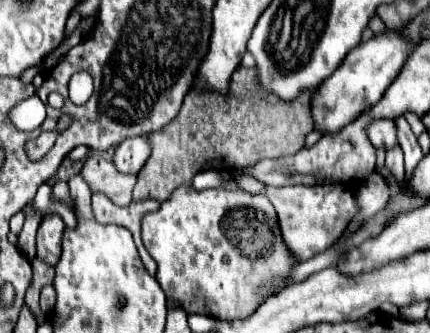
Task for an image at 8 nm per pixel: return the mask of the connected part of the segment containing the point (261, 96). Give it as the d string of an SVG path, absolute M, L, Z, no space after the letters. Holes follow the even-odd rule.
M238 67L230 77L228 93L192 89L182 103L178 117L164 129L150 133L152 155L138 173L134 201L156 199L166 201L180 185L190 185L192 177L202 169L240 169L258 163L260 159L276 159L296 155L304 147L306 135L314 129L310 115L312 91L302 91L294 101L284 101L270 91L262 91L258 71ZM284 105L284 111L276 109Z

